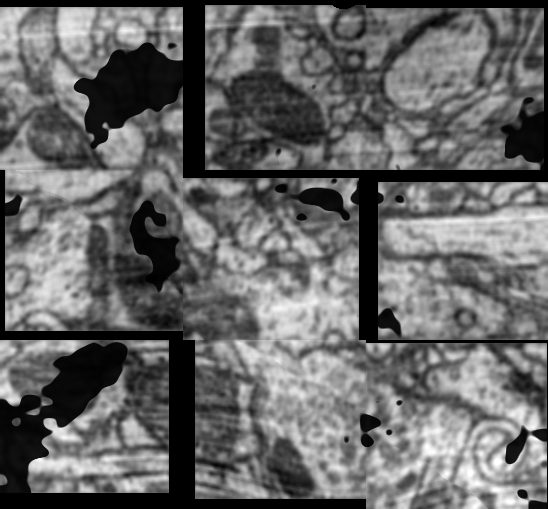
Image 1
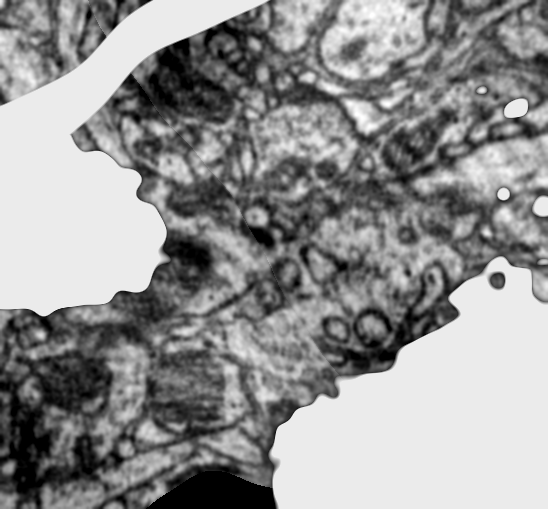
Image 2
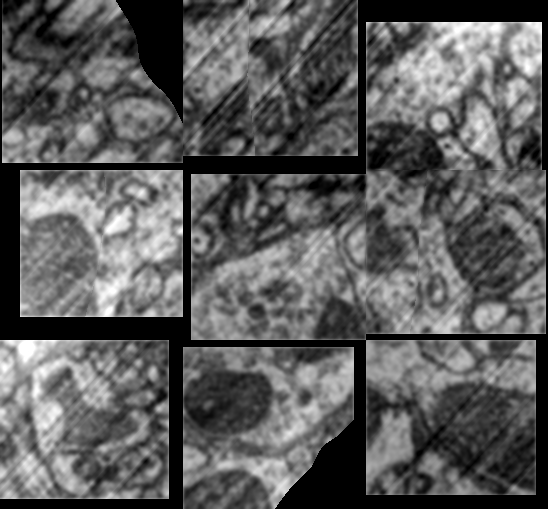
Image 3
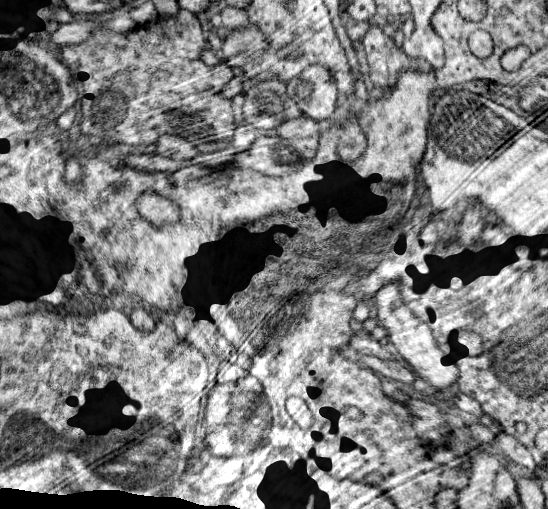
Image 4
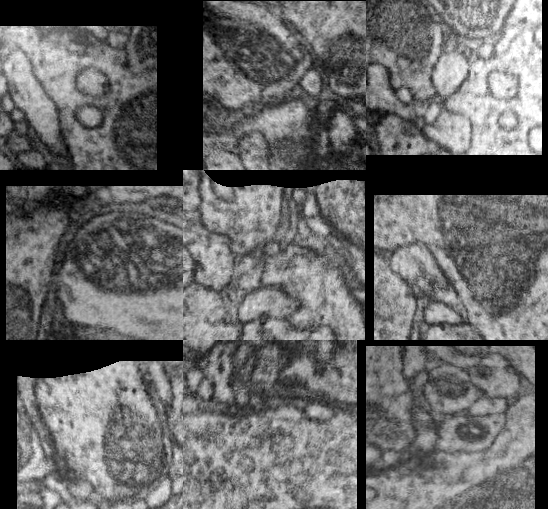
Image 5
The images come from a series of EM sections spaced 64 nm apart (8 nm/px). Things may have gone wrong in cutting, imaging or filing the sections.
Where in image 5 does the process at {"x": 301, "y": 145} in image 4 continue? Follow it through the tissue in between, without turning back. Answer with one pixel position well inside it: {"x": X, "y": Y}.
{"x": 471, "y": 434}

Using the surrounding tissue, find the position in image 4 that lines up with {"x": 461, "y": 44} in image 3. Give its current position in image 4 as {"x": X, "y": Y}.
{"x": 404, "y": 282}

